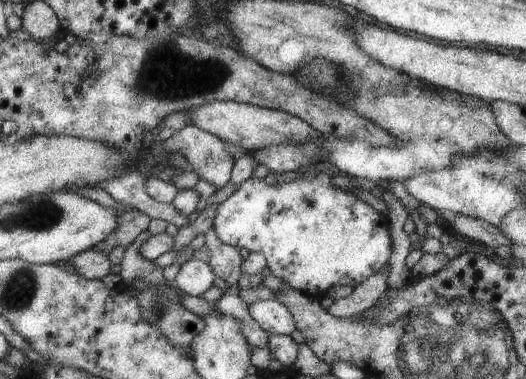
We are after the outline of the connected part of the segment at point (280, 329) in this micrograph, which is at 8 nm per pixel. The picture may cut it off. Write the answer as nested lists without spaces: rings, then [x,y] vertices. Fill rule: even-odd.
[[[275,298],[247,305],[249,316],[270,335],[289,335],[296,329],[294,316]]]

